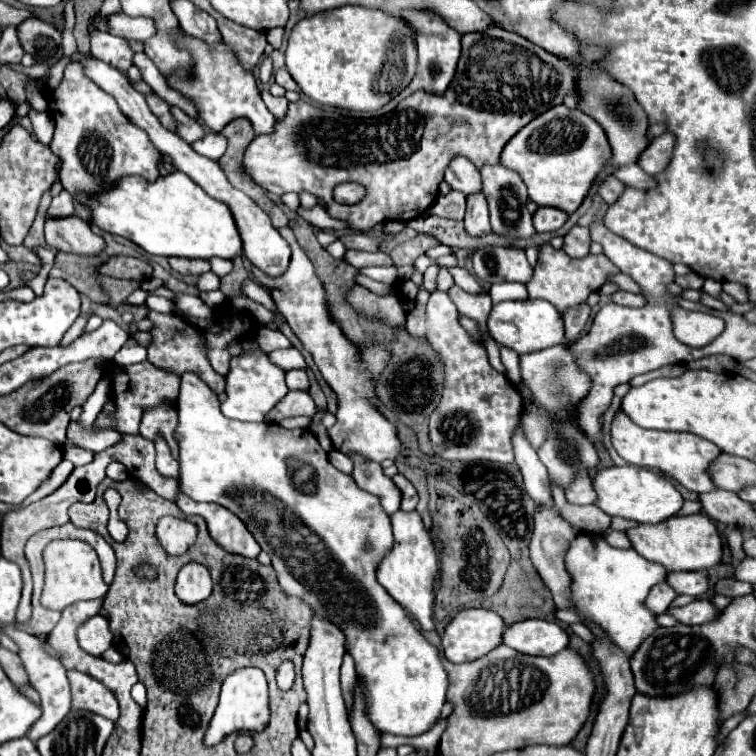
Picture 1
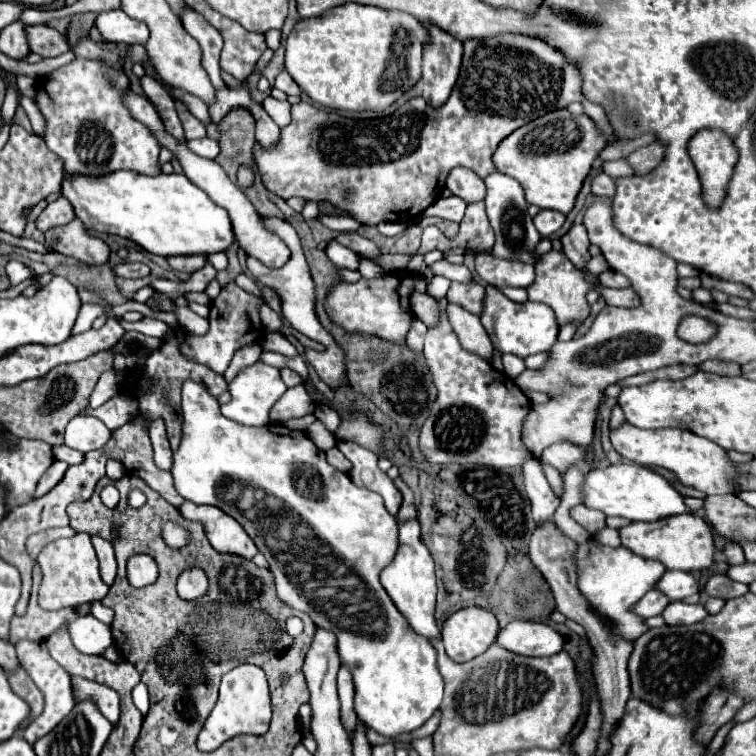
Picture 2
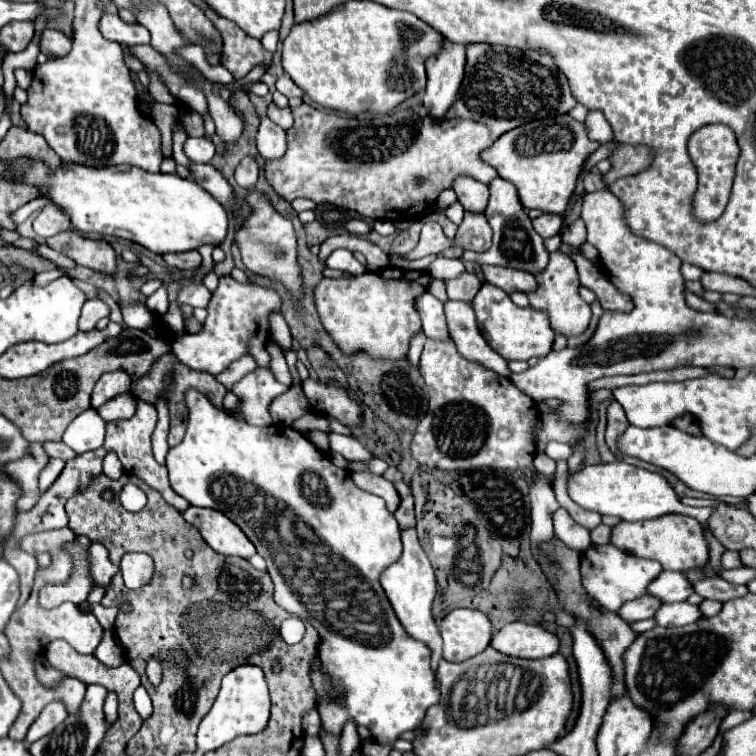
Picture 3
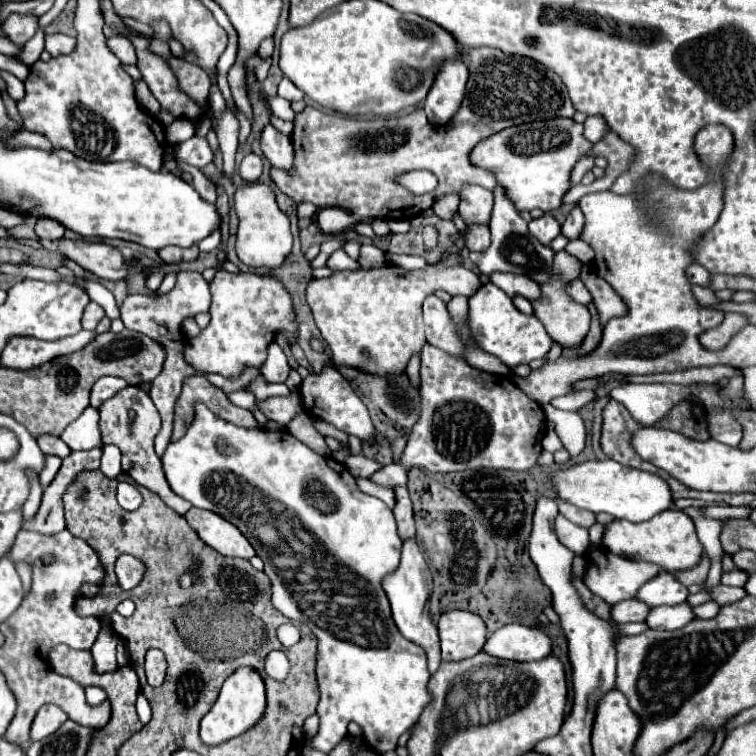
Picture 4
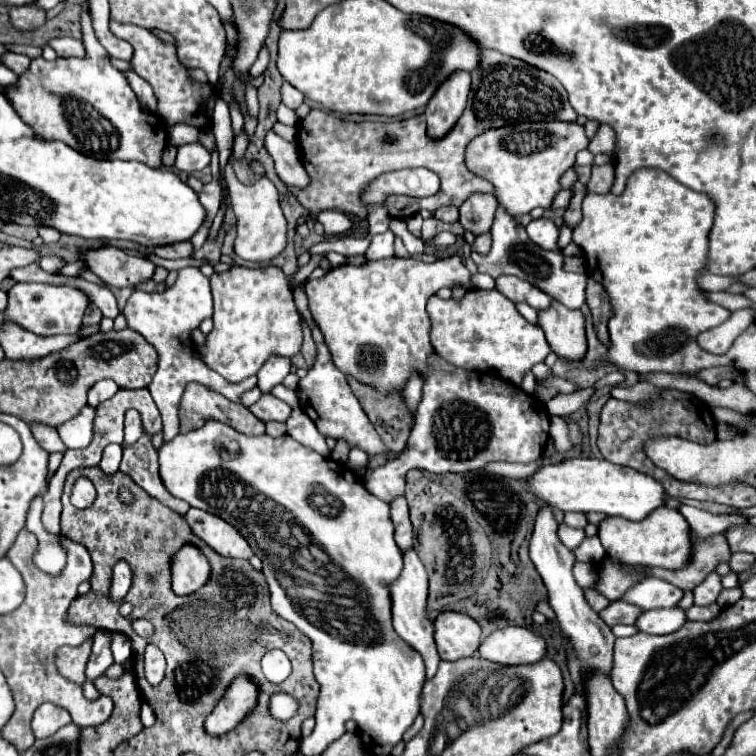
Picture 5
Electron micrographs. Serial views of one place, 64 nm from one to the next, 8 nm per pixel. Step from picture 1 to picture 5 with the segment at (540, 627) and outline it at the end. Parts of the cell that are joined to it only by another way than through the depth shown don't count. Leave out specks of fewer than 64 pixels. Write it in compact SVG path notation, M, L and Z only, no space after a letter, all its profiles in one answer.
M506 626L496 630L478 648L478 656L506 666L534 664L542 660L544 654L546 640L522 626Z

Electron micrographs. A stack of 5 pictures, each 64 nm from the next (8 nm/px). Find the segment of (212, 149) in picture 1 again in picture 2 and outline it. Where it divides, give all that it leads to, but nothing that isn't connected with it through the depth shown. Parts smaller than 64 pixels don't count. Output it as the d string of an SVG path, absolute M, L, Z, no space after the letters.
M200 138L200 140L190 140L188 142L190 150L194 150L194 154L202 156L202 158L210 158L214 160L220 154L220 142L214 138Z

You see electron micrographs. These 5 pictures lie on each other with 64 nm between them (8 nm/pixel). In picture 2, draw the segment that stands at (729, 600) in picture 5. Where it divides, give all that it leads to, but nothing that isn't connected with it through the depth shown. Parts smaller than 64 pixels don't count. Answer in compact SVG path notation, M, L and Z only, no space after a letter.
M712 576L706 582L704 592L706 592L706 596L718 596L718 598L730 600L730 598L738 598L738 596L746 594L748 586L746 584L738 584L738 582L730 580L728 576Z

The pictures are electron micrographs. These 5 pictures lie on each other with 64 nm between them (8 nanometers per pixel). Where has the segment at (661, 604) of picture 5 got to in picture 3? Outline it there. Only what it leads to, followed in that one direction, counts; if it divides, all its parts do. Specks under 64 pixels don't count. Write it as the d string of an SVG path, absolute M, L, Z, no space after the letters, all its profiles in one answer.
M664 570L650 586L648 594L662 598L662 602L682 602L690 594L694 594L692 582L682 572L668 572Z

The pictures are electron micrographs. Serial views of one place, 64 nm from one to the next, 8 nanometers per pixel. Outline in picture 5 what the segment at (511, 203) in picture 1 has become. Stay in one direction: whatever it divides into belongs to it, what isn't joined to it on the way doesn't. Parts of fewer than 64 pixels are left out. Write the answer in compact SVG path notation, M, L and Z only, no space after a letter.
M498 206L496 216L494 216L494 224L490 228L492 234L492 248L488 254L478 254L472 252L471 258L478 266L478 272L490 274L492 278L498 278L502 274L512 274L518 276L522 280L528 280L530 284L538 286L540 290L544 290L546 294L550 294L554 300L570 306L570 308L580 308L586 302L586 274L570 274L562 268L562 254L558 252L550 252L550 250L542 250L540 246L536 246L528 234L526 228L512 216L506 212L504 206Z

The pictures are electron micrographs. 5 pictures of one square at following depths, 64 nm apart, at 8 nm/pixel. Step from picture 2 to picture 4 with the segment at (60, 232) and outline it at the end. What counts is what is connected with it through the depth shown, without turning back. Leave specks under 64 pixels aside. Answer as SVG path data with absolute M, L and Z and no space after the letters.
M41 239L40 243L44 248L52 252L60 252L66 258L80 264L84 270L94 272L96 276L104 280L124 280L128 274L128 266L124 256L118 248L108 246L104 242L86 242L86 240L60 240Z

